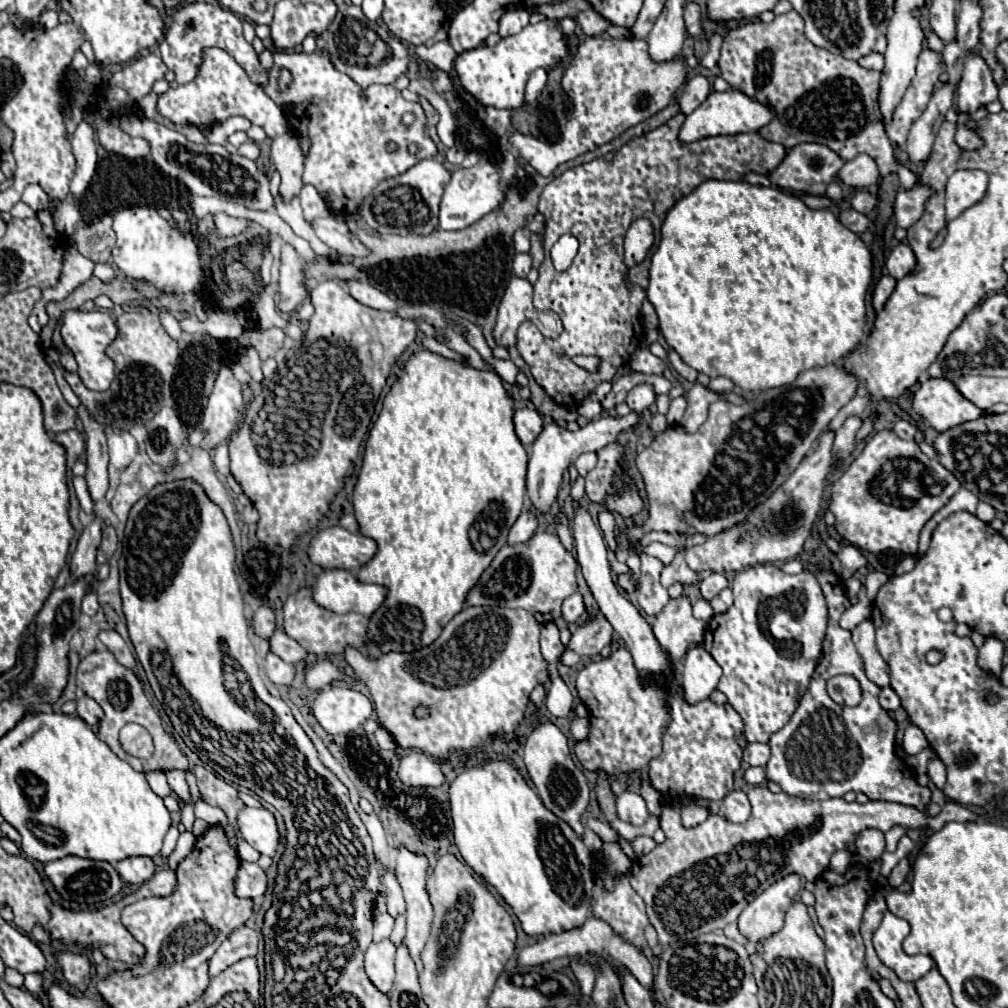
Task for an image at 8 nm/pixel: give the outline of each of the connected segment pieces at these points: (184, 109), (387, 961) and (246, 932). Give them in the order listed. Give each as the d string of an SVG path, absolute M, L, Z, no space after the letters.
M223 49L203 51L203 67L199 69L199 75L191 83L179 85L161 95L157 101L157 111L171 119L175 125L191 123L213 127L215 123L221 123L231 115L245 115L253 125L263 127L271 139L289 131L287 117L279 109L279 105L261 87L255 87L247 79L247 73Z
M383 939L379 943L371 943L365 951L365 971L367 977L379 987L383 993L391 991L393 983L393 959L395 959L395 945L391 939Z
M249 927L235 929L215 951L215 955L209 961L209 977L219 975L229 965L237 963L245 957L255 957L257 953L257 933Z

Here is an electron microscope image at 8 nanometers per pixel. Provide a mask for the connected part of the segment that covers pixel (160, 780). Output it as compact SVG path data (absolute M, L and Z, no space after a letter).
M153 771L153 773L147 773L145 777L147 777L151 789L153 789L159 797L167 797L167 795L171 795L171 787L169 787L169 783L167 783L163 771Z

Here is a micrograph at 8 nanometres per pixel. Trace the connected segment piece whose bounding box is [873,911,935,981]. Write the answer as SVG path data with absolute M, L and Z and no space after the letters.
M885 913L879 929L873 935L873 947L883 961L891 967L901 981L917 981L935 967L935 961L929 955L907 955L903 951L903 939L909 935L911 927L905 919L899 919Z

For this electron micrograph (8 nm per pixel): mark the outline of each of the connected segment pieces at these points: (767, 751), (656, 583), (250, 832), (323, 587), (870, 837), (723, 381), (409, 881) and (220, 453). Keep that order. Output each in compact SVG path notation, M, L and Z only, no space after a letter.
M749 743L743 749L743 761L751 767L765 767L771 757L771 747L767 743Z
M641 555L639 559L641 559L641 577L637 590L638 604L647 615L657 615L670 600L667 589L660 583L663 563L657 557L649 555Z
M243 807L237 815L237 829L239 837L245 839L253 849L257 849L261 855L273 855L279 843L279 833L273 815L259 807Z
M327 569L319 573L313 583L313 601L333 613L361 613L371 615L377 611L379 603L383 603L385 587L359 583L349 571L343 569Z
M875 829L863 831L863 835L859 835L859 839L855 841L855 847L861 857L865 857L869 863L875 863L885 851L885 835Z
M715 377L710 380L708 388L715 393L729 393L729 391L733 391L733 383L727 379L727 377Z
M399 847L397 849L397 867L395 867L395 873L397 873L397 879L403 887L403 895L405 895L405 901L407 901L407 935L403 939L403 943L409 947L409 953L413 957L413 961L417 963L417 969L421 971L421 959L419 959L419 953L421 949L425 947L425 941L429 937L429 929L431 929L431 919L433 919L433 907L431 907L431 901L429 901L429 893L427 893L427 867L429 867L429 861L425 855L421 853L413 853L409 851L407 847Z
M221 443L215 447L213 463L221 475L229 475L229 447L227 447L227 443Z

